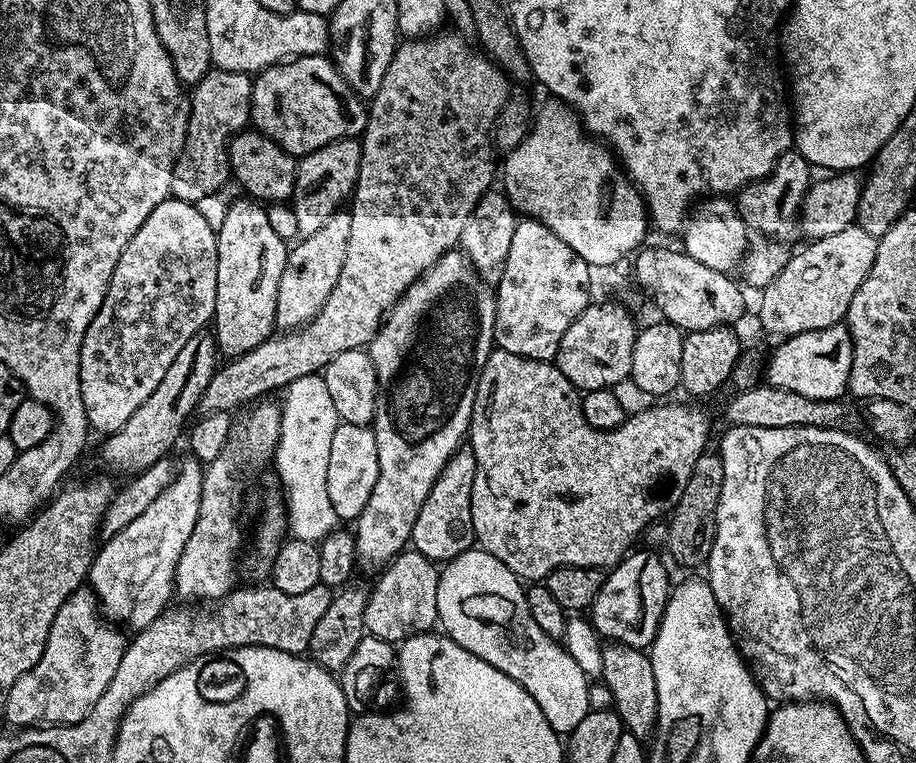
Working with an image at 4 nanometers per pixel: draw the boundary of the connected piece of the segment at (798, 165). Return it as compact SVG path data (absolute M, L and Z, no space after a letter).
M798 150L783 152L776 159L776 165L772 167L769 176L763 176L753 184L748 184L745 188L735 193L734 203L738 214L744 220L744 225L748 227L749 233L761 232L761 237L772 242L789 242L798 236L798 217L800 208L804 205L804 196L808 193L809 184L814 180L813 165L808 163Z

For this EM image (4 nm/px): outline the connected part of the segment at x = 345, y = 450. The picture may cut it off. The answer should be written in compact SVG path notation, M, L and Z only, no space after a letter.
M337 423L334 438L330 442L330 466L326 466L326 494L330 494L330 506L334 506L341 521L352 522L362 514L362 506L370 502L370 490L374 490L374 482L378 482L379 469L375 431L363 424Z

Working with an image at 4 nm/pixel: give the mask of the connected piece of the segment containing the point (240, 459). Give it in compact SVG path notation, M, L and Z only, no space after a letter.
M264 398L253 403L243 413L245 416L241 420L240 417L233 419L230 438L226 438L222 454L207 461L198 522L194 522L194 534L190 534L190 542L186 542L186 550L182 550L182 558L176 567L174 592L177 597L184 599L181 601L196 602L196 599L200 599L219 602L233 591L237 583L238 561L242 556L240 543L244 540L244 532L240 529L244 491L248 488L248 480L255 478L259 468L267 464L269 467L280 440L280 404L270 399Z

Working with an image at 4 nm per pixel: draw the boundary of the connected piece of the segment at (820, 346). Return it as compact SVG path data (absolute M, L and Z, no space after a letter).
M843 323L826 330L789 336L777 344L780 345L773 350L768 368L766 364L767 383L782 390L794 390L794 394L806 394L806 398L815 400L836 400L845 395L852 365L852 339Z

